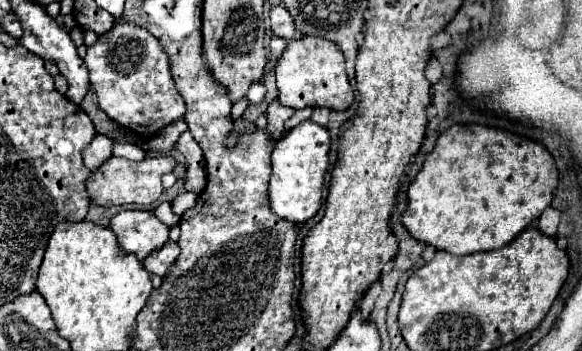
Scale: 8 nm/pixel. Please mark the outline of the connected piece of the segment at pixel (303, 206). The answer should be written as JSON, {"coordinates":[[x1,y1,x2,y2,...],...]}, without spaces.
{"coordinates":[[304,121,288,131,272,151,272,177,270,177,270,209,280,219,290,223,304,223,312,219,322,205,322,185,328,169,330,135,314,121]]}

